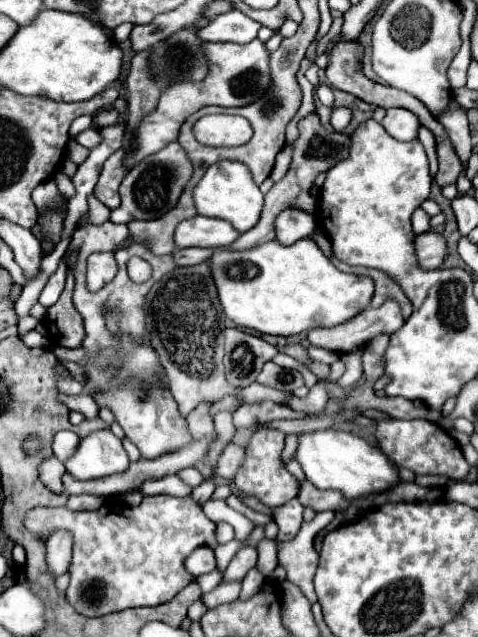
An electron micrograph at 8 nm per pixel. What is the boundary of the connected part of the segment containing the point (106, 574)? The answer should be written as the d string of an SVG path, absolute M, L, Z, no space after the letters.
M144 497L138 507L128 507L122 501L108 501L98 511L82 513L66 507L36 507L26 513L24 523L42 539L48 539L56 529L66 529L74 535L66 597L76 611L86 617L168 603L192 581L192 575L184 567L184 559L198 547L212 550L218 547L214 533L216 525L190 497Z

